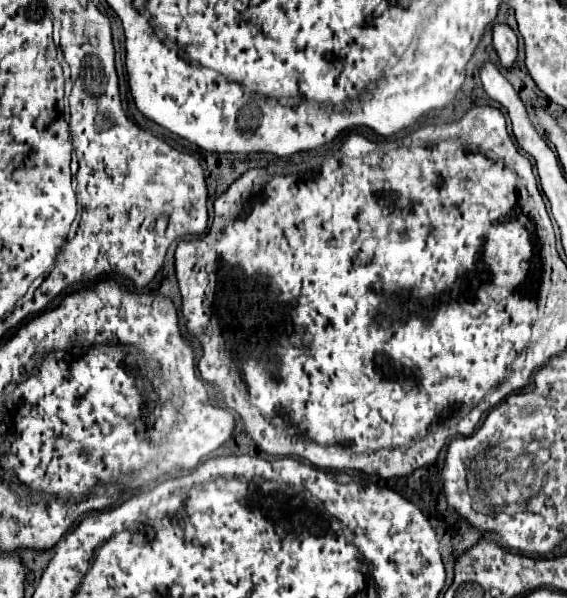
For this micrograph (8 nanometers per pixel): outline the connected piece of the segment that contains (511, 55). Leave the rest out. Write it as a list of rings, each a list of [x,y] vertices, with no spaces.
[[[493,25],[493,47],[505,69],[511,69],[517,59],[517,35],[507,25]]]

